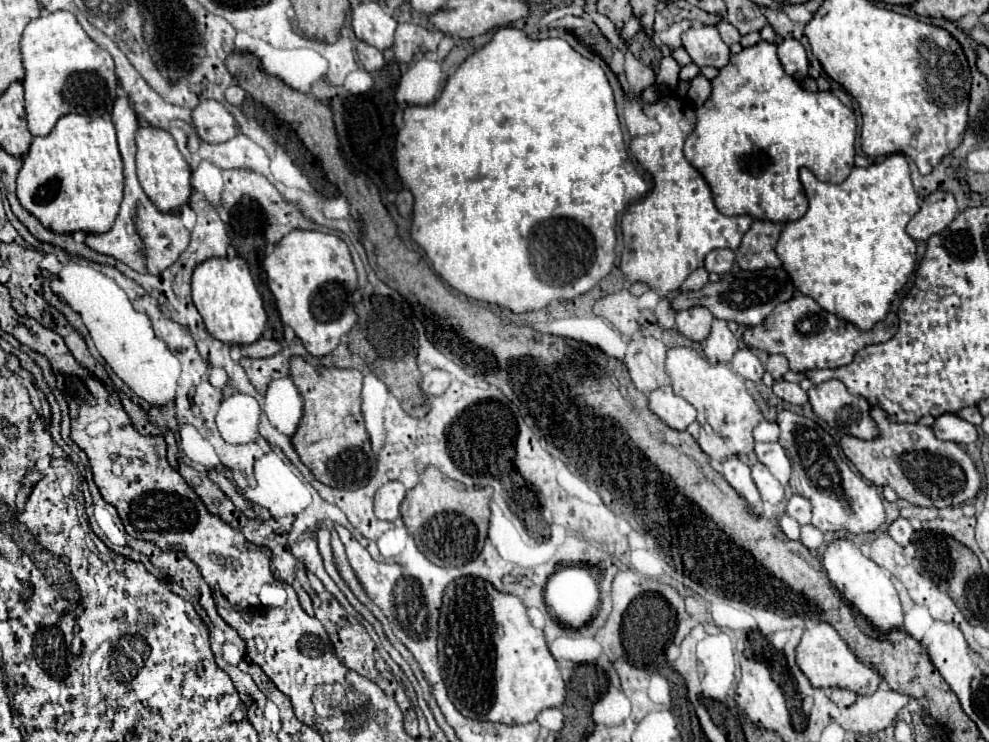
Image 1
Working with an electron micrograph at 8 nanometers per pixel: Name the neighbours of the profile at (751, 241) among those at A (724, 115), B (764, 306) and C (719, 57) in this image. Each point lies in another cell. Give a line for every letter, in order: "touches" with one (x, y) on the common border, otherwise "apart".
A: touches (768, 220)
B: touches (758, 269)
C: apart

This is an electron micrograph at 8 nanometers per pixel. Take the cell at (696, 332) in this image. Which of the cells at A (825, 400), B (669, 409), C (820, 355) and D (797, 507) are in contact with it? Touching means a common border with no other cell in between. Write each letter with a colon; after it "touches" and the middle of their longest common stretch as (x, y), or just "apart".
A: apart
B: apart
C: apart
D: apart

